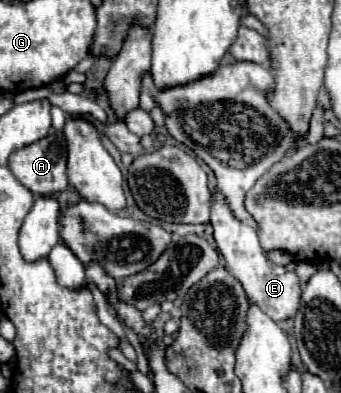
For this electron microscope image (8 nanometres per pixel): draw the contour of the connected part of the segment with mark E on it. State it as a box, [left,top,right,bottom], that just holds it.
[210,193,302,321]

